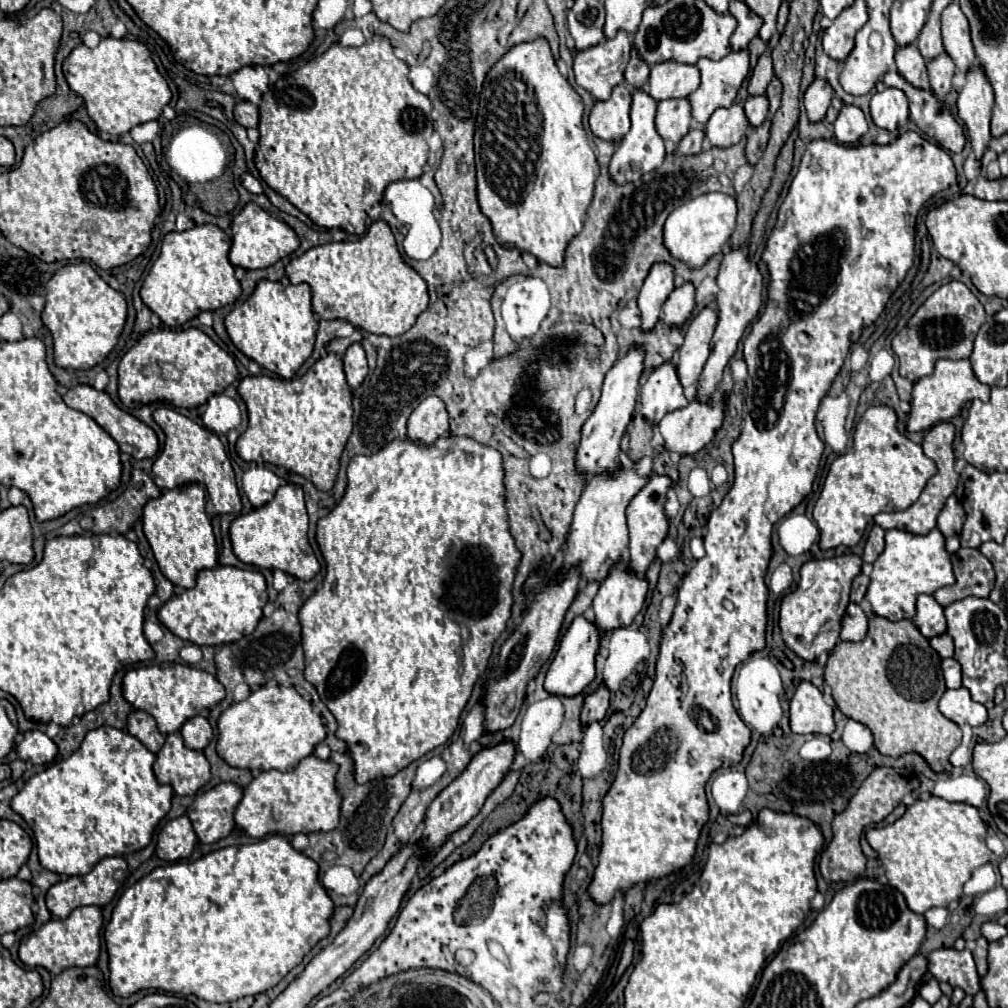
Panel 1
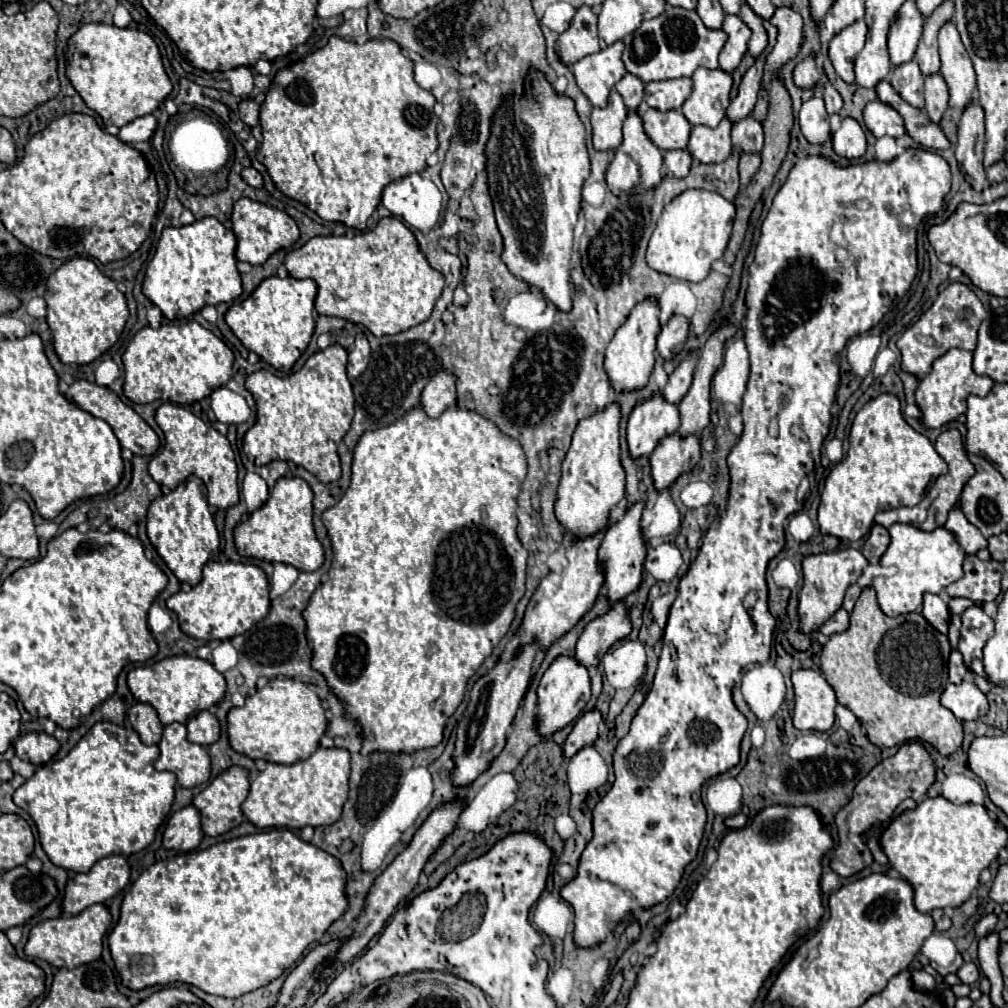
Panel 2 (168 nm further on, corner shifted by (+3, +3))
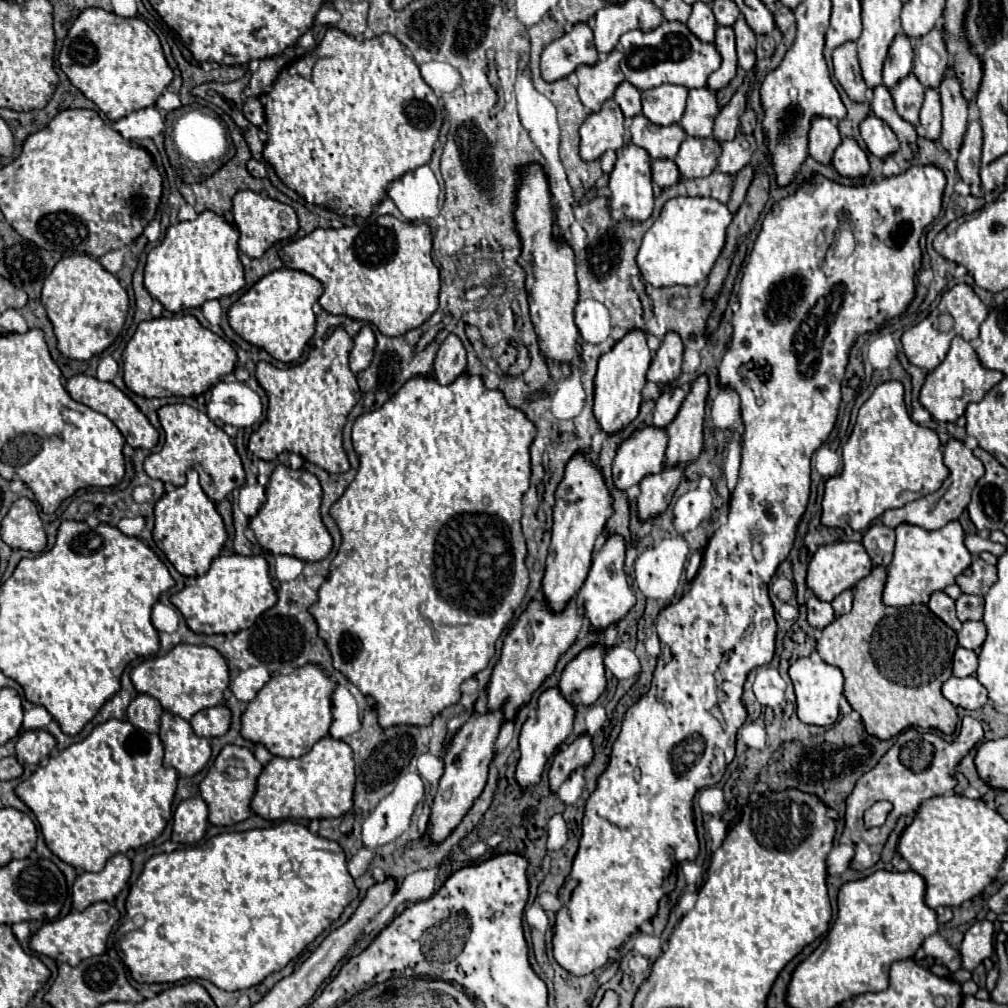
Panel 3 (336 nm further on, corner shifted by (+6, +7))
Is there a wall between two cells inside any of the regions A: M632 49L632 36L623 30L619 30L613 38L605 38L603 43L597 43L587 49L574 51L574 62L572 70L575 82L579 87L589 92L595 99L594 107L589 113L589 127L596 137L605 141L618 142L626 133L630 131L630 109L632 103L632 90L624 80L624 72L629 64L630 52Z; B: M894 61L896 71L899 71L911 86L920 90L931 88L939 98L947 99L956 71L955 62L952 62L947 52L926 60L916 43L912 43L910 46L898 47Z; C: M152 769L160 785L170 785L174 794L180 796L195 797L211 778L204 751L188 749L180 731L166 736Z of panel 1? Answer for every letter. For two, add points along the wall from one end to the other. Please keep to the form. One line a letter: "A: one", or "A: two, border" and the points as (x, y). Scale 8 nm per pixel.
A: two, border (624, 83), (617, 84), (607, 98), (595, 100)
B: two, border (926, 60), (925, 68), (930, 87)
C: one

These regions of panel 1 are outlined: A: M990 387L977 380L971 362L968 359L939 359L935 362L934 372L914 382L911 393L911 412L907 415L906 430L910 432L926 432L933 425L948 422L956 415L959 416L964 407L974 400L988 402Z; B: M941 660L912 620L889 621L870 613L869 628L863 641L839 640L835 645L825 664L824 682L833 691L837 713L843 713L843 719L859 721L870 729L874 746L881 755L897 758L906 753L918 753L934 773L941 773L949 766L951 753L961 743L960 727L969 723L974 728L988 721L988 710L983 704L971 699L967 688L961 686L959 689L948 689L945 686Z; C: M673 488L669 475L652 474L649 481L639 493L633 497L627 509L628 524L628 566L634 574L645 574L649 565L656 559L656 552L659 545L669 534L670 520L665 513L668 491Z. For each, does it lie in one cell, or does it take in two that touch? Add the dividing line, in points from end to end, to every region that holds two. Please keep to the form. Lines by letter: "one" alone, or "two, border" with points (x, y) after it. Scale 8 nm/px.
A: one
B: two, border (947, 689), (938, 700), (937, 707), (959, 727)
C: one

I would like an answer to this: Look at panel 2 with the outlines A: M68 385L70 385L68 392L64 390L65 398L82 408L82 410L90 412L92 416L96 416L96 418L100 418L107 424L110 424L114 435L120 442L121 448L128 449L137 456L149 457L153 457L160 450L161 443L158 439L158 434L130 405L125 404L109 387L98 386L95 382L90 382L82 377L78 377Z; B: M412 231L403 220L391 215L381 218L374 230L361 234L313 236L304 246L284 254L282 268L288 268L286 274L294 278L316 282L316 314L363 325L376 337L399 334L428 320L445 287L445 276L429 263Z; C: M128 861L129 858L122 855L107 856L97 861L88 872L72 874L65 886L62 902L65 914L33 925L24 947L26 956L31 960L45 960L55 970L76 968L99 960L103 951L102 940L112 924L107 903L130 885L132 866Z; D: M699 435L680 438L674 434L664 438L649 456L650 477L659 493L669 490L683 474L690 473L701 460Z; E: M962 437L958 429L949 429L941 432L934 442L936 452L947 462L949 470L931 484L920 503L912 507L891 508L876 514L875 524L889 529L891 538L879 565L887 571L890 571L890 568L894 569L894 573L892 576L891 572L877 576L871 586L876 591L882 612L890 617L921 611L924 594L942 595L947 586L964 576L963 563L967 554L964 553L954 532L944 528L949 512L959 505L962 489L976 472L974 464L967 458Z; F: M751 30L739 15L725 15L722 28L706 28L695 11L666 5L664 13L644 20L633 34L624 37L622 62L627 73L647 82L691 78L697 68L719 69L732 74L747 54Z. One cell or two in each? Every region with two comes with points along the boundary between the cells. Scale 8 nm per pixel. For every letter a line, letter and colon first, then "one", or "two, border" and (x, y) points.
A: one
B: one
C: two, border (106, 904), (104, 902), (92, 903), (77, 914), (65, 914)
D: one
E: two, border (943, 527), (936, 527), (925, 531), (909, 523), (896, 522), (888, 528)
F: two, border (720, 29), (725, 33), (726, 38), (718, 54), (719, 68)

